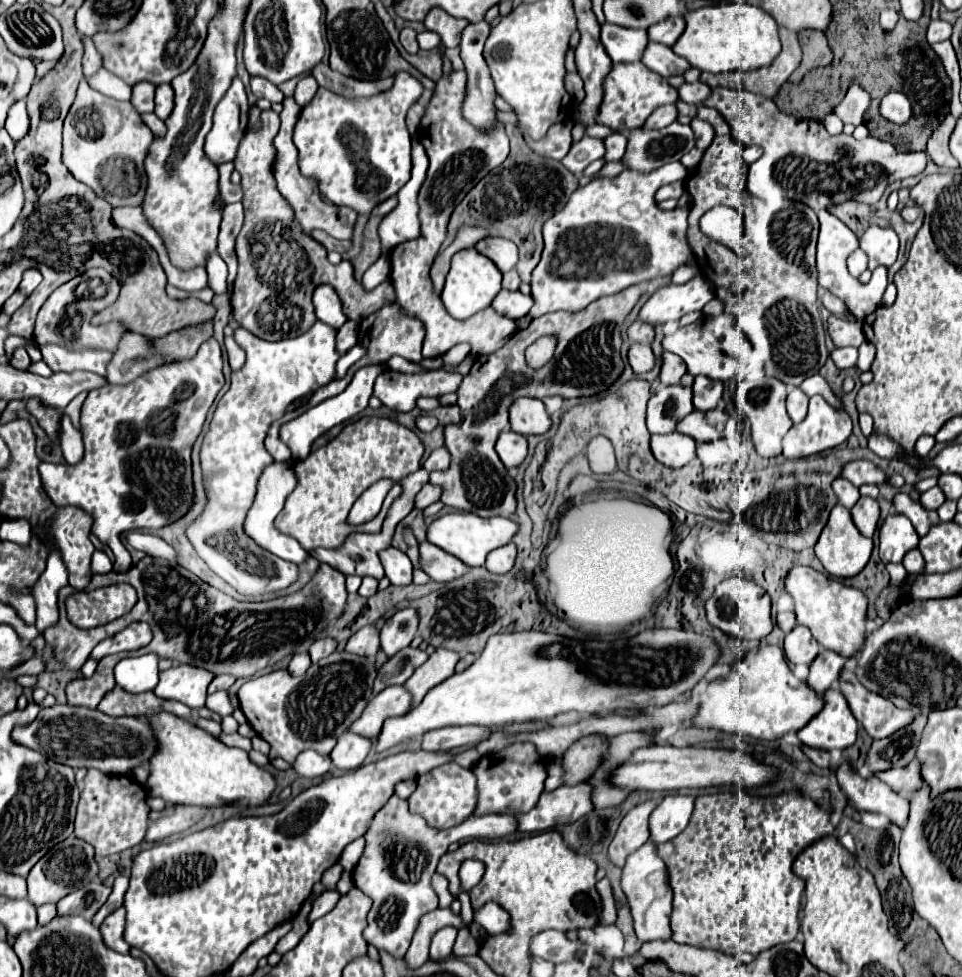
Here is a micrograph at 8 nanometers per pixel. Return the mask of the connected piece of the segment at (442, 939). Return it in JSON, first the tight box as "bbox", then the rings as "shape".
{"bbox":[429,927,457,959],"shape":[[[443,927],[441,931],[437,931],[437,935],[433,935],[431,945],[429,945],[431,959],[447,957],[453,951],[455,937],[457,937],[457,929],[455,927]]]}

